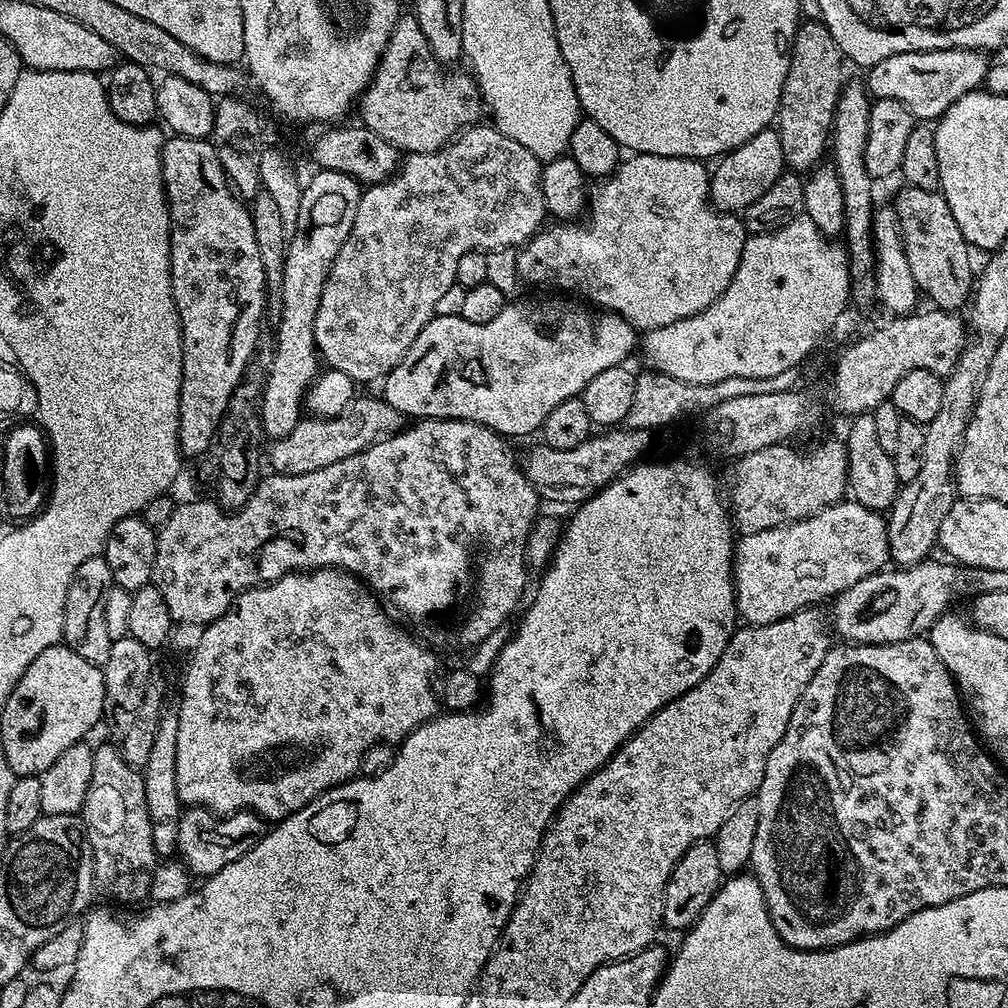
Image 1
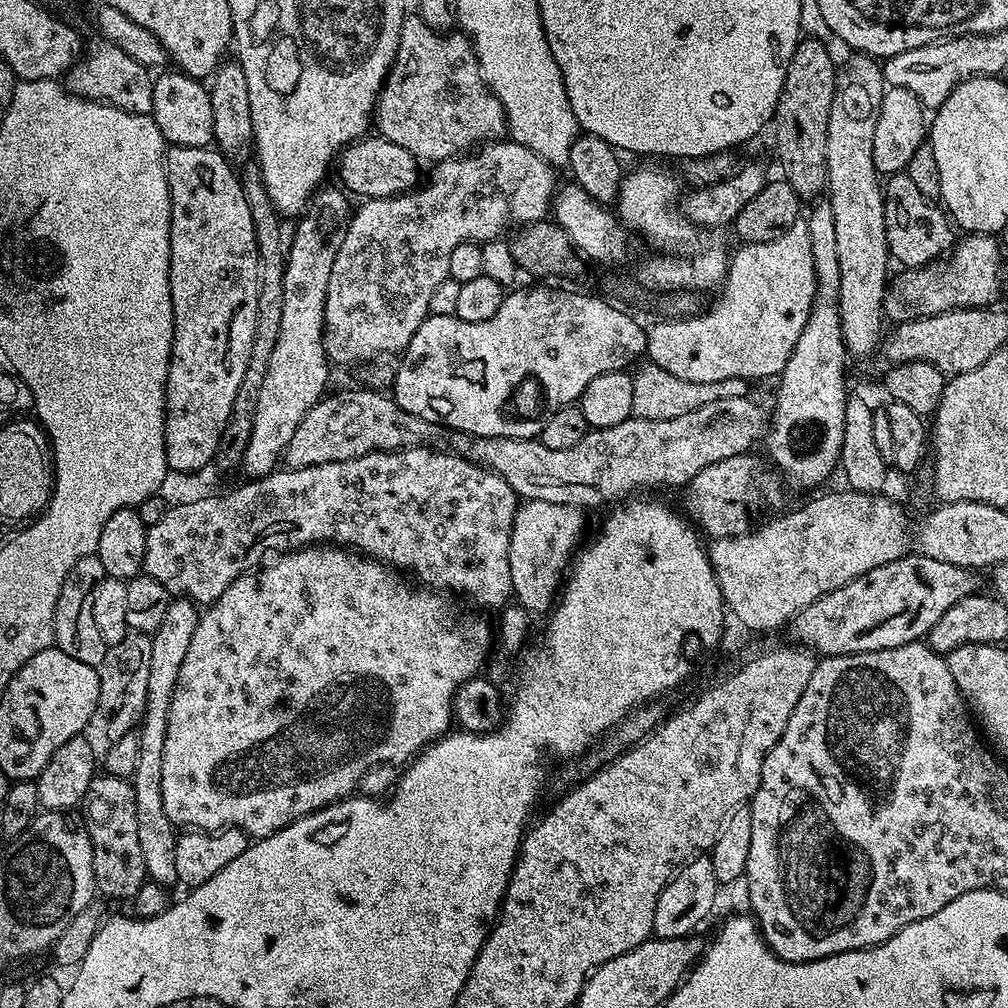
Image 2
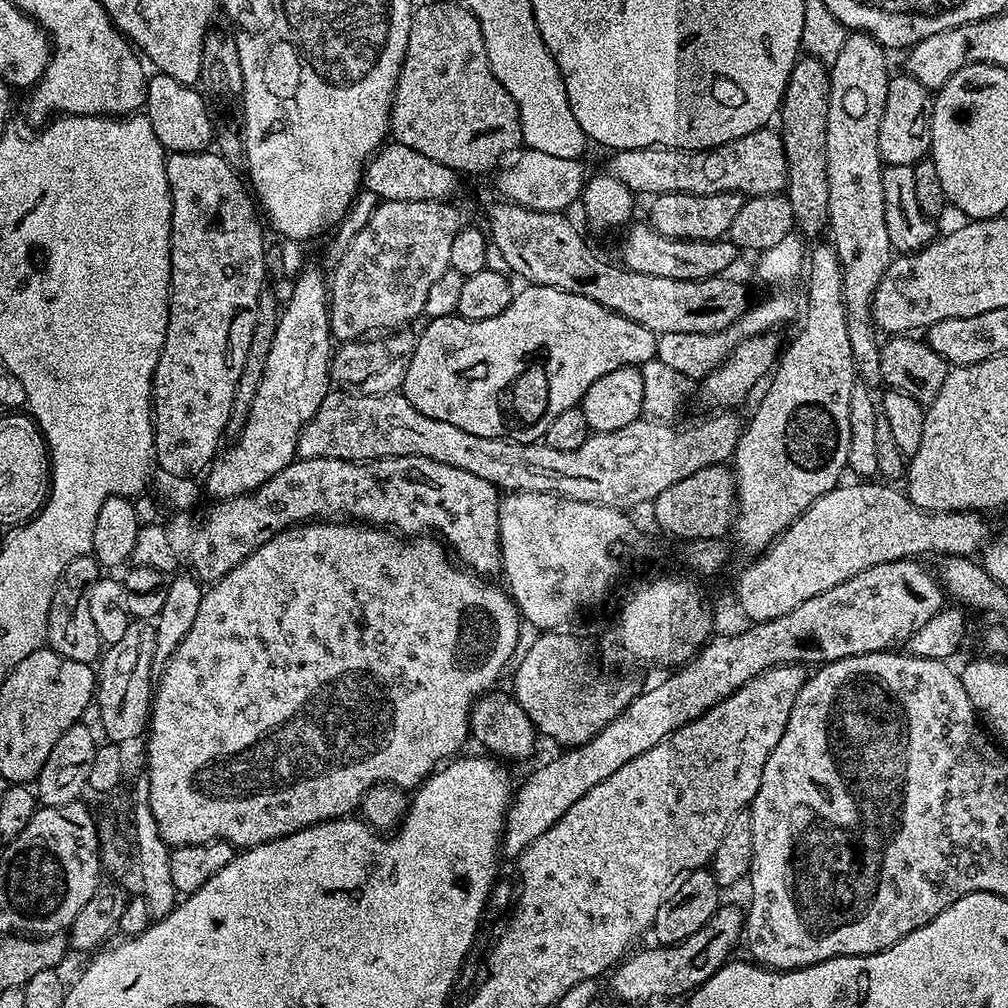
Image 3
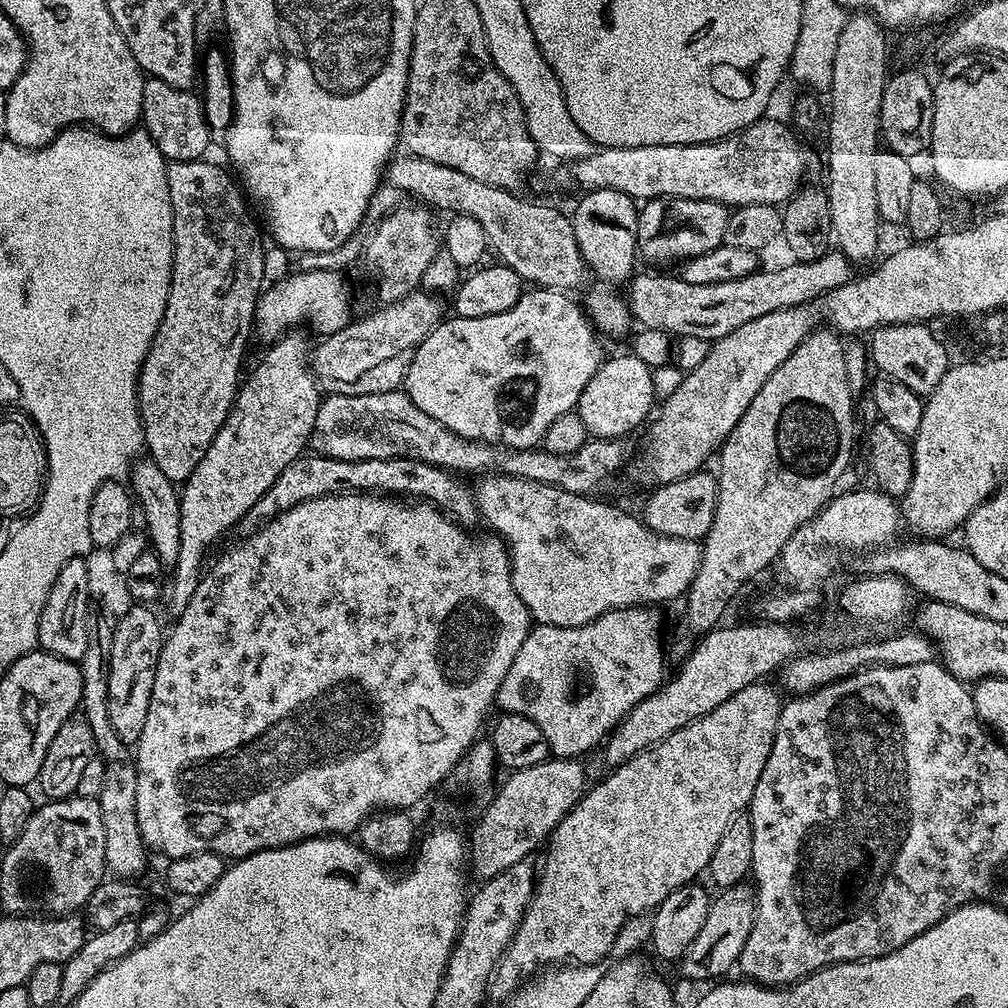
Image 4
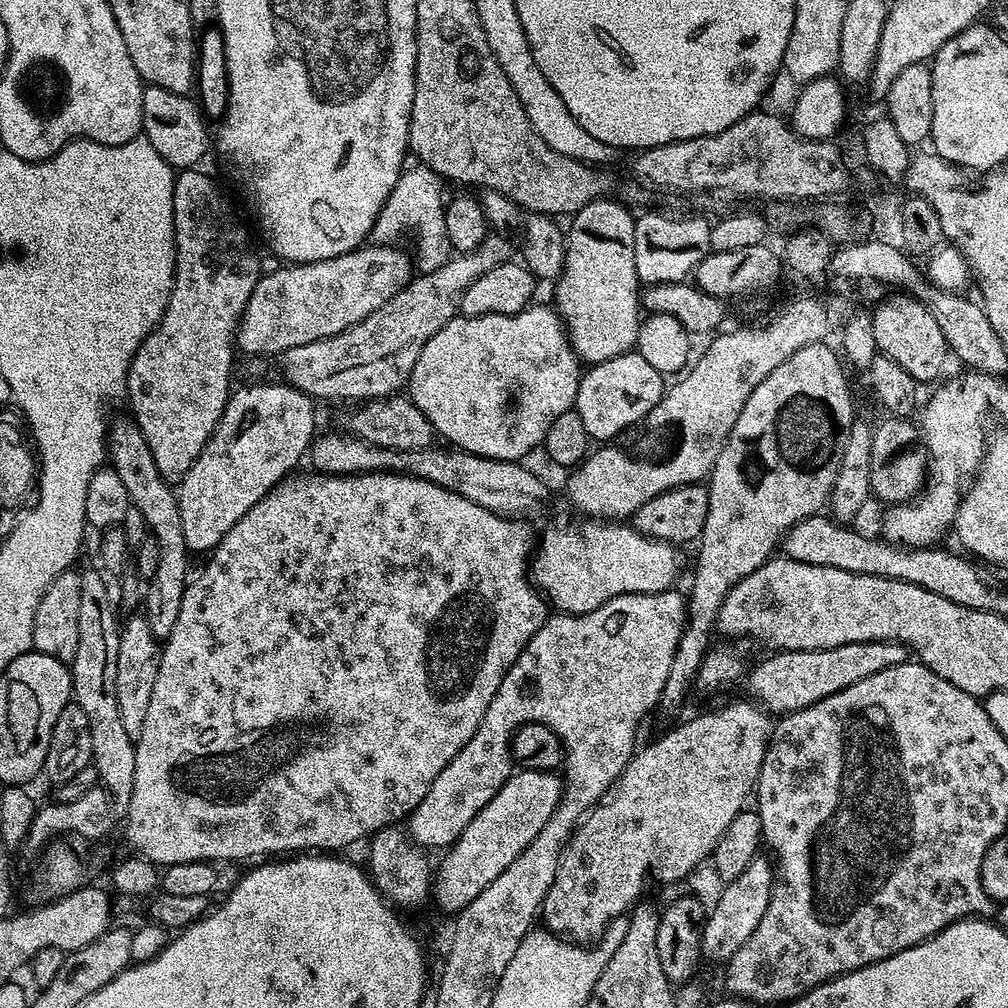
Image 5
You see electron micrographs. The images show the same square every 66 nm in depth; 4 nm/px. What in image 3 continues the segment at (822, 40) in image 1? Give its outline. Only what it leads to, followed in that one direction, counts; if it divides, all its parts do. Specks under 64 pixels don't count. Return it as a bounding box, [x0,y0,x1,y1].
[778,55,830,238]

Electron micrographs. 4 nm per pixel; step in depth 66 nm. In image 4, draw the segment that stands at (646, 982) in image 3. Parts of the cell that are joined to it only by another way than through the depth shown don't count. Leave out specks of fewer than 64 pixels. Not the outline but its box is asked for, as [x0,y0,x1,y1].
[678,883,756,982]

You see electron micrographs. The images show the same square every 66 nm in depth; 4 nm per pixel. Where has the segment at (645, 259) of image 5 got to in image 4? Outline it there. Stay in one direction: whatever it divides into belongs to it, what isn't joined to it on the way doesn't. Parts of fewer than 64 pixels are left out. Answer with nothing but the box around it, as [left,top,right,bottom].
[636,196,729,264]

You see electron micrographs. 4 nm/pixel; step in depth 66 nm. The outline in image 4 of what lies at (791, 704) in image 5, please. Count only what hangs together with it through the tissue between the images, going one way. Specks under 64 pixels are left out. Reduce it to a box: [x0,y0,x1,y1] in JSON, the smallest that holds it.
[778,631,937,696]

